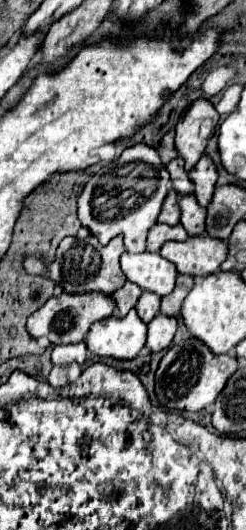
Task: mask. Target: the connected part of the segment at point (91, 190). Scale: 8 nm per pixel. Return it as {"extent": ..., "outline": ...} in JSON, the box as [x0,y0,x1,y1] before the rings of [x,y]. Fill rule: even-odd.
{"extent":[78,145,170,253],"outline":[[[134,145],[124,149],[116,163],[108,163],[90,177],[78,197],[78,219],[100,241],[100,245],[108,245],[110,239],[122,235],[126,251],[142,253],[146,249],[146,233],[156,223],[168,191],[170,175],[160,163],[158,151],[148,145]]]}

